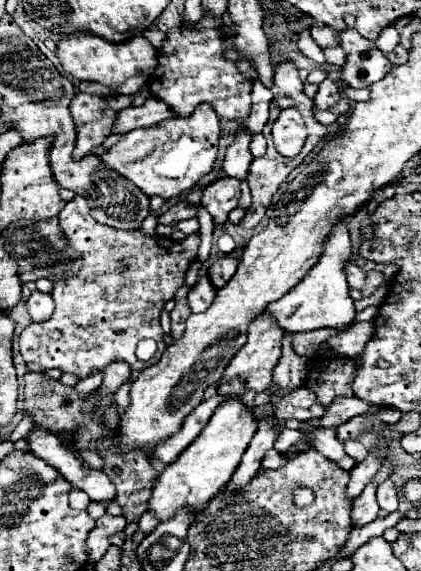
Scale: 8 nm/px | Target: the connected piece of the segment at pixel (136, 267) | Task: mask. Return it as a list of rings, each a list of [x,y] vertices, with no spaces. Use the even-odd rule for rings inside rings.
[[[75,196],[75,200],[65,204],[65,208],[59,212],[59,224],[69,244],[77,252],[81,252],[83,268],[79,270],[77,276],[55,282],[55,288],[51,294],[55,300],[55,312],[49,320],[33,322],[22,331],[18,340],[20,354],[26,363],[37,365],[39,368],[59,368],[63,372],[79,374],[81,378],[91,374],[93,368],[99,368],[103,372],[111,360],[125,360],[133,368],[133,374],[115,392],[115,404],[119,412],[125,412],[129,404],[129,386],[135,380],[137,372],[141,368],[155,364],[159,356],[163,354],[163,350],[167,348],[167,344],[161,340],[163,330],[159,324],[159,314],[165,302],[173,300],[177,288],[183,284],[185,272],[197,254],[199,236],[191,234],[183,242],[173,242],[169,238],[159,238],[159,236],[145,238],[139,230],[133,232],[133,230],[115,230],[109,226],[101,226],[91,218],[87,198],[83,196]],[[143,338],[157,340],[157,354],[149,362],[141,362],[135,356],[137,342]]]

